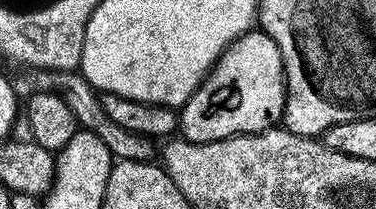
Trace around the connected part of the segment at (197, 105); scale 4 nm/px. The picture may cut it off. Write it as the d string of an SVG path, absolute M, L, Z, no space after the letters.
M251 28L231 43L209 69L201 86L179 110L179 134L189 142L211 142L236 134L261 134L276 127L285 112L283 56L271 36Z

